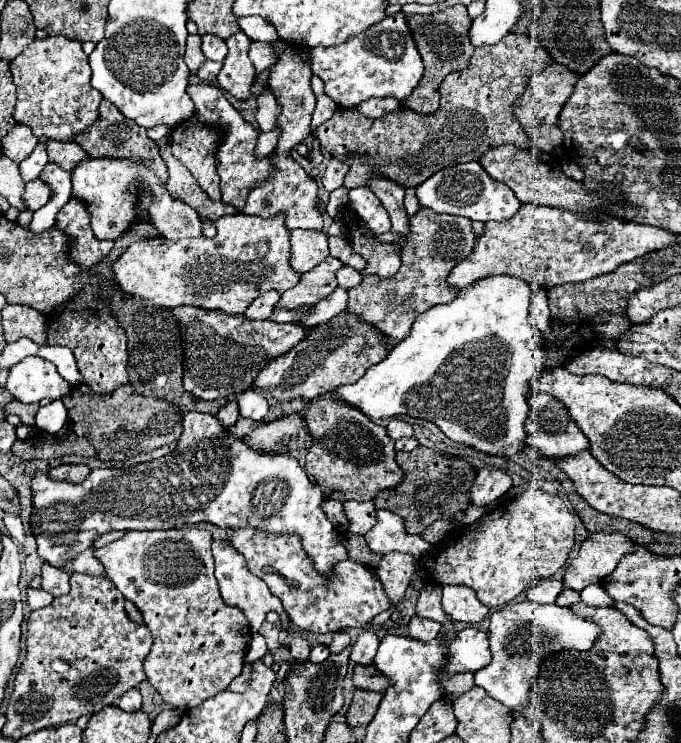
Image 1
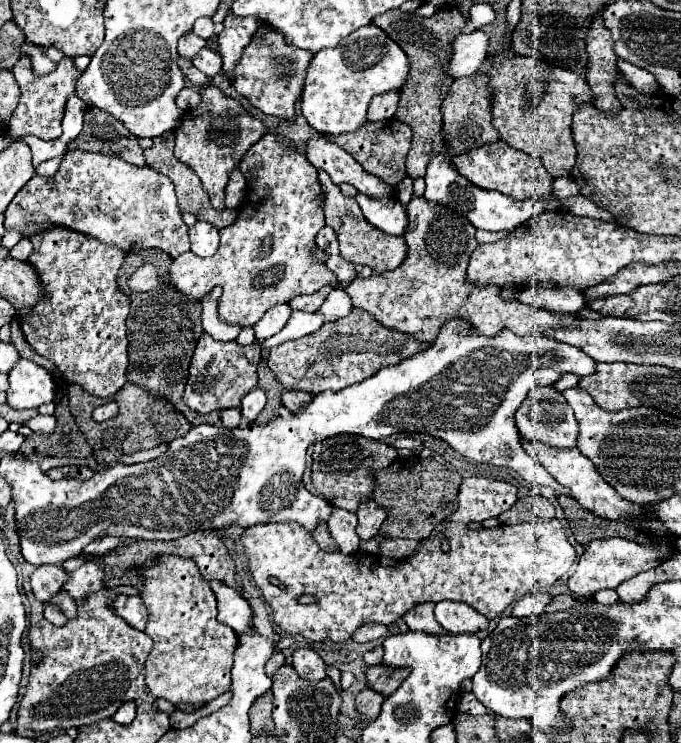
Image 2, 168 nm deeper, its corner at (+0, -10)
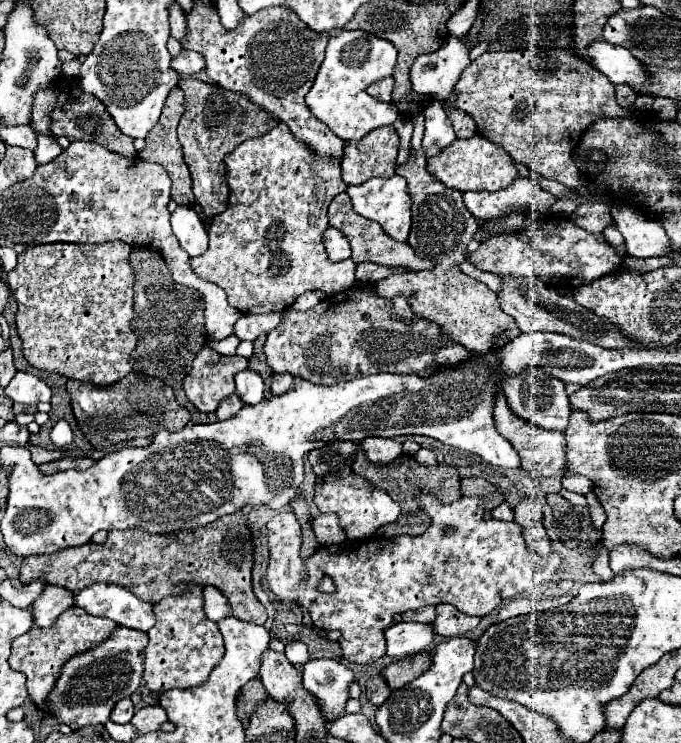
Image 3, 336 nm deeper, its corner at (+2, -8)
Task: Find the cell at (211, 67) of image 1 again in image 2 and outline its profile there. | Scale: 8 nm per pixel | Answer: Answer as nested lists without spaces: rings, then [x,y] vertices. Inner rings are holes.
[[[179,58],[179,68],[181,68],[181,72],[185,74],[185,78],[187,78],[193,86],[197,86],[197,88],[207,88],[207,86],[209,86],[209,76],[201,74],[187,58]]]

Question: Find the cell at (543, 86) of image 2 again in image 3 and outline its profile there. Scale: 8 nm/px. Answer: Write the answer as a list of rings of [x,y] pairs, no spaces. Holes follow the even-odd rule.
[[[535,48],[535,50],[511,50],[511,52],[485,52],[485,54],[481,54],[475,62],[471,62],[471,64],[463,70],[463,74],[461,74],[461,78],[459,78],[457,86],[455,86],[455,90],[457,90],[457,106],[459,106],[465,114],[469,114],[469,116],[475,120],[477,132],[479,132],[481,136],[485,136],[487,140],[499,144],[505,152],[509,152],[509,156],[511,156],[513,160],[517,160],[517,162],[521,162],[521,164],[533,168],[535,172],[539,172],[539,174],[545,176],[545,178],[551,178],[551,180],[557,180],[557,182],[565,184],[567,188],[577,188],[577,186],[581,184],[581,170],[575,166],[575,162],[573,162],[573,158],[571,158],[571,152],[577,148],[577,144],[579,144],[579,140],[581,140],[581,134],[583,134],[595,120],[605,118],[605,116],[609,116],[609,118],[613,118],[613,116],[615,116],[615,118],[631,118],[631,116],[637,116],[637,110],[633,112],[633,108],[621,108],[621,106],[615,102],[613,84],[609,84],[609,80],[607,80],[605,76],[601,76],[601,72],[597,72],[589,62],[585,62],[581,56],[577,56],[577,54],[569,52],[569,50],[537,50],[537,48]]]

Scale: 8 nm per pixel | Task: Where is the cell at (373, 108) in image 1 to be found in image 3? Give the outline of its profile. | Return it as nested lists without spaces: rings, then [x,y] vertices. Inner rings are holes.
[[[381,78],[377,82],[373,82],[369,88],[367,88],[367,94],[373,96],[373,98],[379,98],[383,102],[391,102],[391,88],[393,88],[393,78]]]

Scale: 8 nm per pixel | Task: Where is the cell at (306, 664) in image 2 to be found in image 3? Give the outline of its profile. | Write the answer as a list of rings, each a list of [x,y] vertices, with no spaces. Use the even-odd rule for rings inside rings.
[[[309,660],[303,664],[303,686],[315,696],[325,722],[333,722],[345,712],[349,686],[355,682],[353,672],[337,660]]]

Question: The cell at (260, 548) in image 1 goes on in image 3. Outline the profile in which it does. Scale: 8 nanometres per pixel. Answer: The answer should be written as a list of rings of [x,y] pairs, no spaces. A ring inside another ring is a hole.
[[[417,492],[419,506],[431,514],[433,524],[421,536],[373,536],[345,544],[333,546],[319,546],[319,550],[309,558],[301,560],[300,545],[302,543],[302,529],[293,512],[279,512],[267,524],[269,530],[269,568],[267,568],[267,584],[269,590],[289,604],[291,600],[299,600],[311,614],[311,620],[321,630],[339,630],[343,658],[357,664],[369,664],[385,656],[385,628],[389,628],[395,614],[403,614],[407,610],[417,610],[421,606],[437,606],[441,602],[453,604],[457,610],[469,616],[487,616],[493,608],[497,608],[503,600],[523,594],[531,586],[549,582],[557,572],[561,562],[557,552],[551,552],[549,558],[543,558],[531,552],[525,546],[523,530],[515,522],[493,522],[484,519],[483,500],[478,497],[462,496],[451,504],[441,504],[435,496]],[[323,576],[331,576],[335,582],[333,594],[323,594],[317,590],[317,582]]]

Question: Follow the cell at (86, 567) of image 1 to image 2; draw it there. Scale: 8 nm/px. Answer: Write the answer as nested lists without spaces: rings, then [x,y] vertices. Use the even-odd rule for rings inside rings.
[[[41,566],[31,574],[31,590],[37,600],[45,602],[49,596],[59,592],[67,582],[69,574],[61,566]]]

